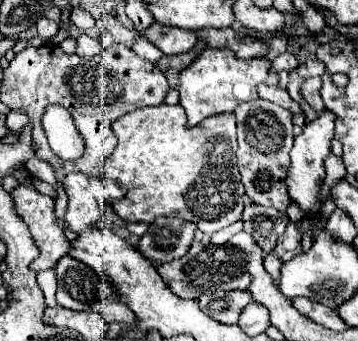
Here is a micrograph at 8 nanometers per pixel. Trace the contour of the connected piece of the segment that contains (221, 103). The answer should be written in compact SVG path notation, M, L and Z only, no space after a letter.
M204 49L202 57L182 71L180 77L180 105L186 111L188 127L198 125L206 117L218 113L232 113L240 103L254 101L258 97L256 85L266 83L270 71L270 59L240 59L230 49Z

